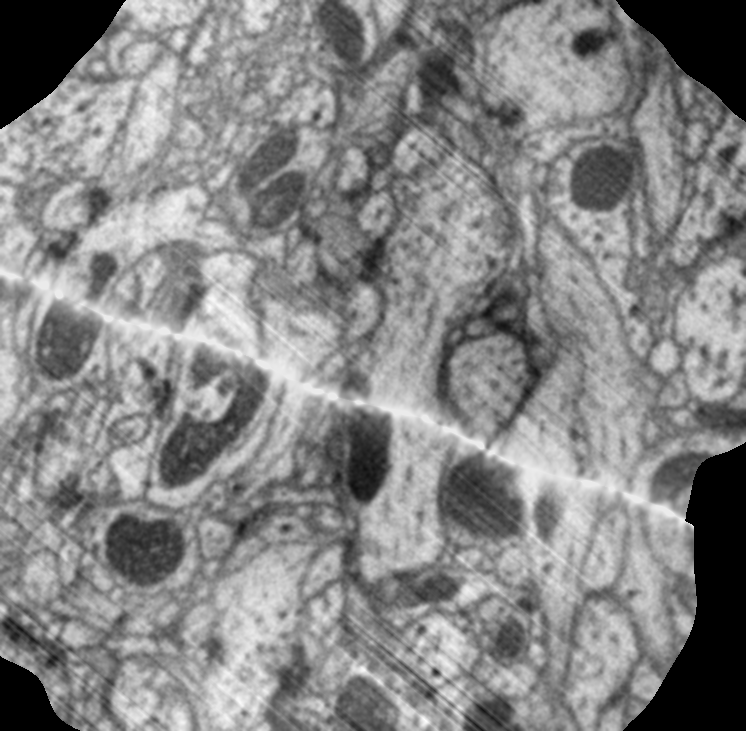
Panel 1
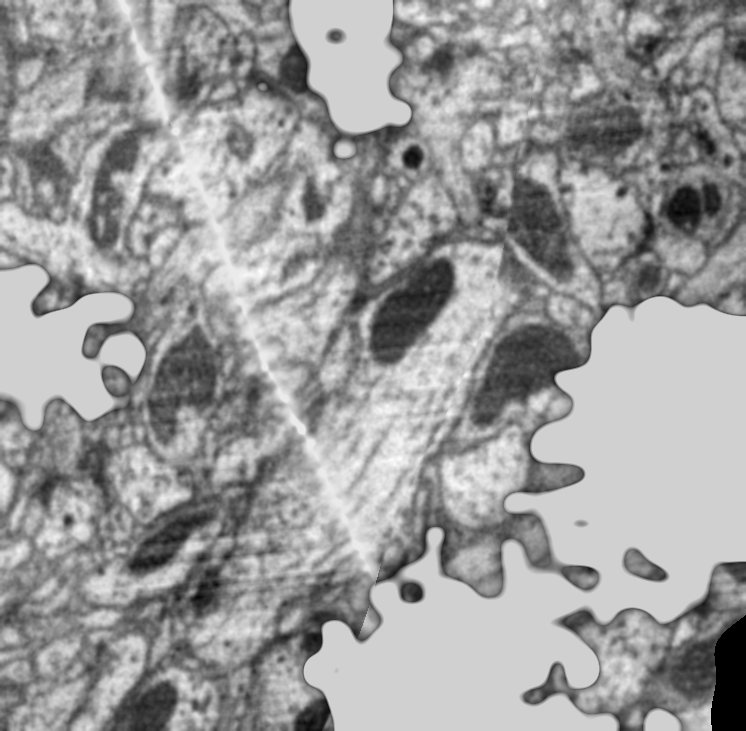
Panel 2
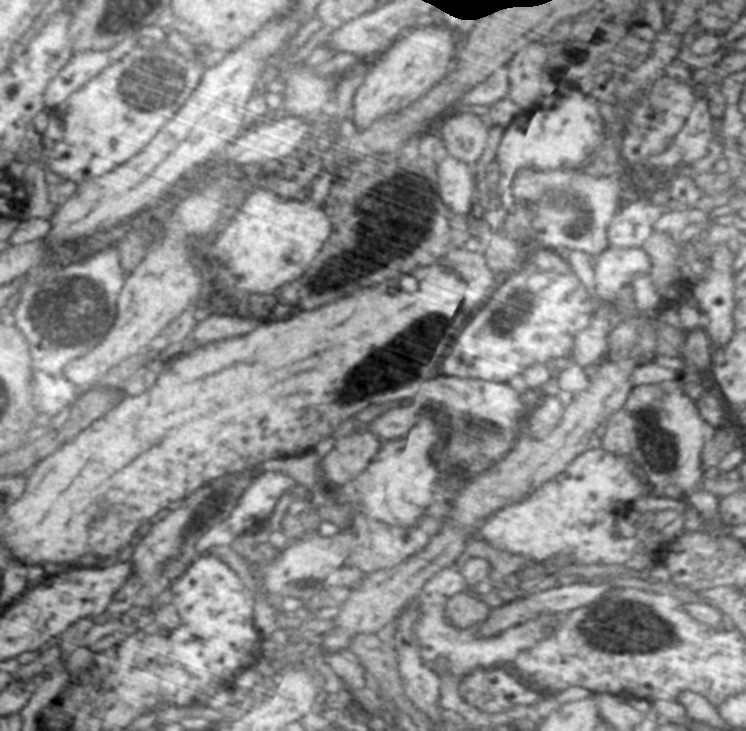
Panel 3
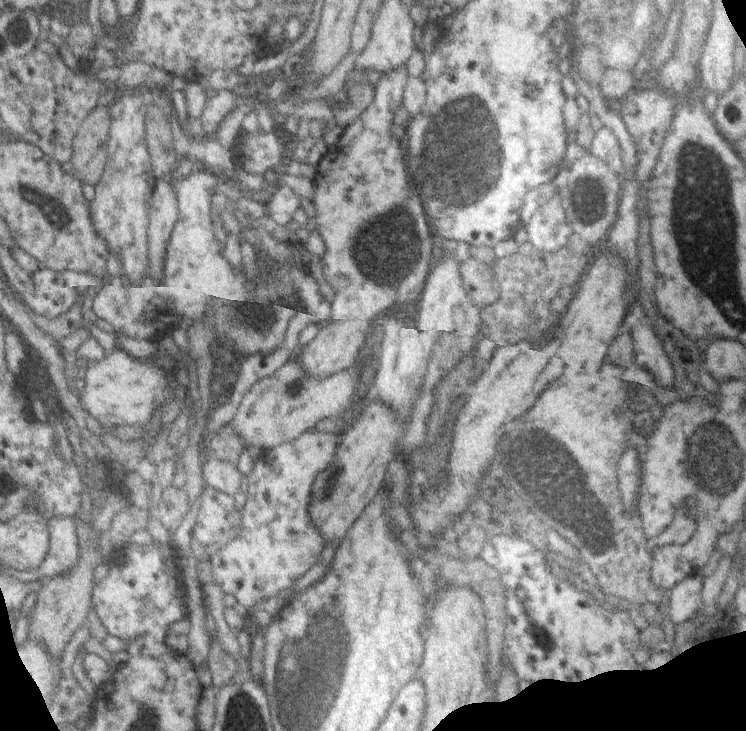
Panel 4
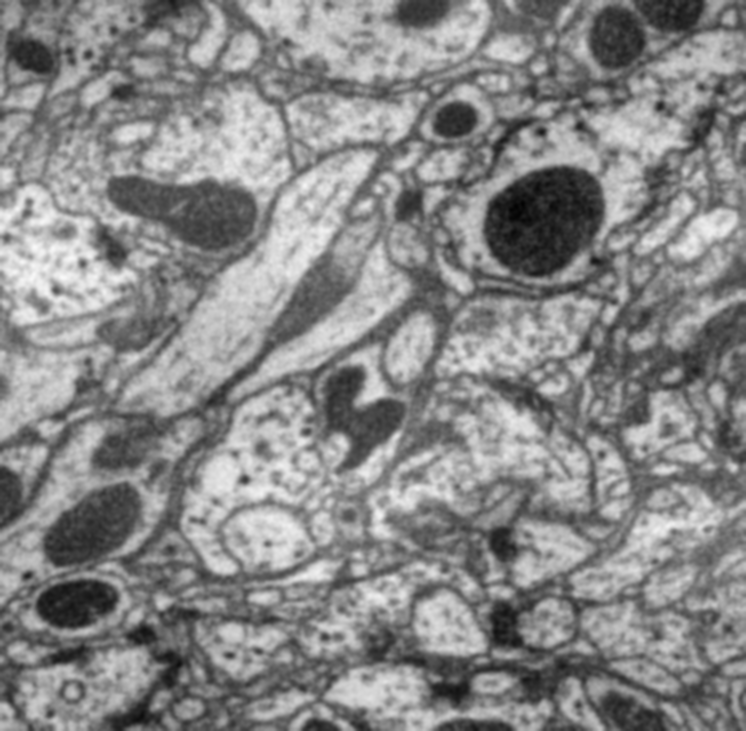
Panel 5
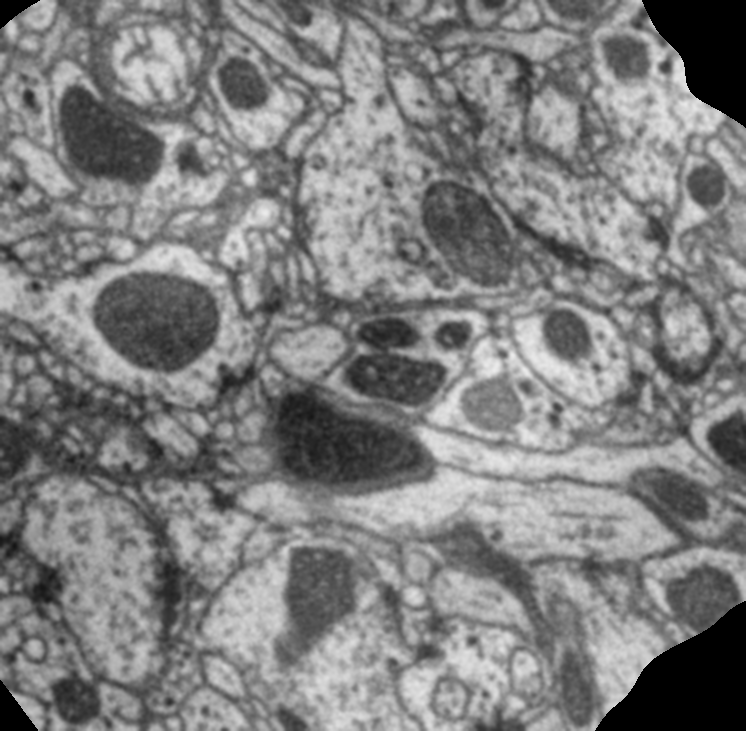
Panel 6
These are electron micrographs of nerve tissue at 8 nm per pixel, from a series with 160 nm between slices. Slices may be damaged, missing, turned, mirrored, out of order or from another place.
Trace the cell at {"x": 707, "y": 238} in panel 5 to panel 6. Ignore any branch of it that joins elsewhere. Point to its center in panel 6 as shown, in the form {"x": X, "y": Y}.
{"x": 42, "y": 167}

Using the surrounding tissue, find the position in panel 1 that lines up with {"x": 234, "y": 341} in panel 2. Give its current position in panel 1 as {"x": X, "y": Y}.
{"x": 262, "y": 266}

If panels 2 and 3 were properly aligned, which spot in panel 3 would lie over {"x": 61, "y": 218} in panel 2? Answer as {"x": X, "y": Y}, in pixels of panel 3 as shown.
{"x": 484, "y": 672}

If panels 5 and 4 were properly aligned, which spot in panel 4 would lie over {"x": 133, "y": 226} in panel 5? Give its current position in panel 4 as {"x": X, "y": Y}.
{"x": 571, "y": 537}

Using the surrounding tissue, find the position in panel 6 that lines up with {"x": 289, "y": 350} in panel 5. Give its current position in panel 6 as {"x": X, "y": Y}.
{"x": 411, "y": 442}

